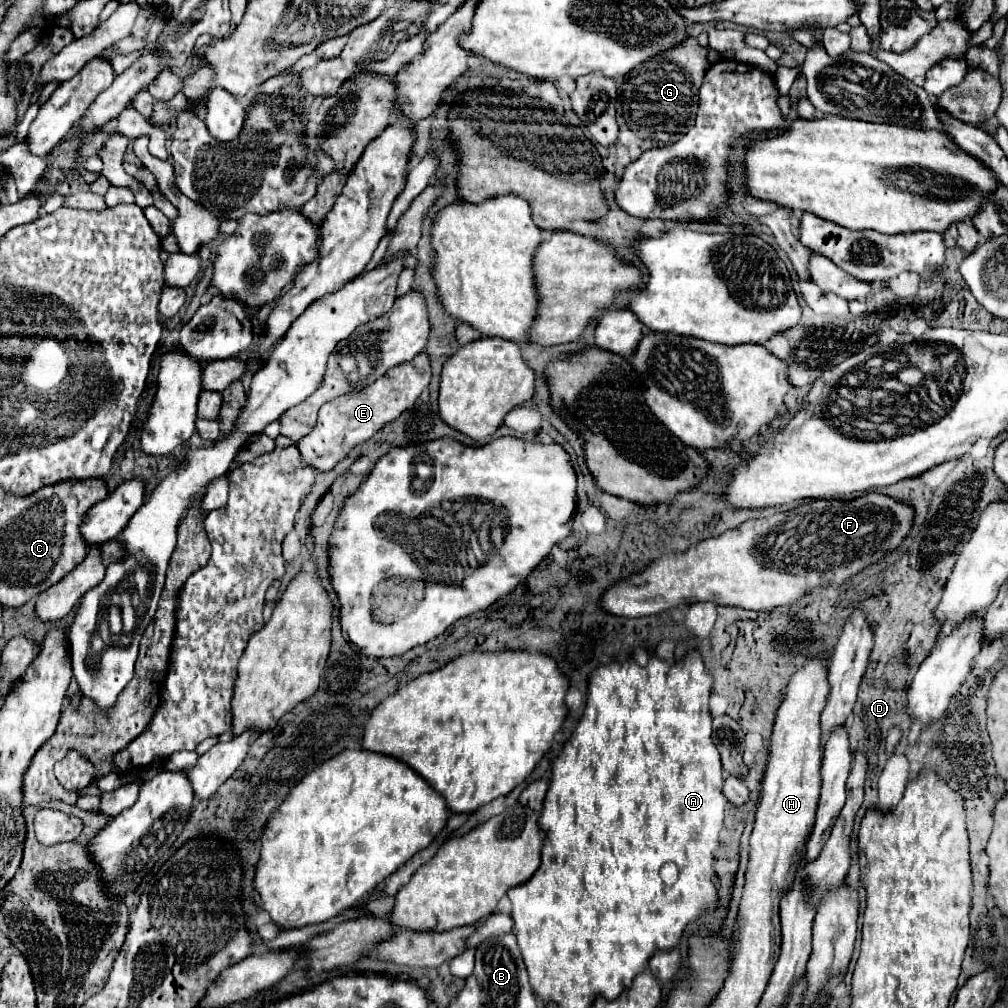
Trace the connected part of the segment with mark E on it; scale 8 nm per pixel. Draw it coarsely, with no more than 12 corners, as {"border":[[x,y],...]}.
{"border":[[425,352],[319,410],[297,444],[331,470],[429,386]]}

